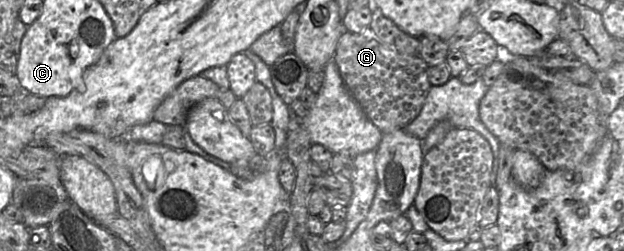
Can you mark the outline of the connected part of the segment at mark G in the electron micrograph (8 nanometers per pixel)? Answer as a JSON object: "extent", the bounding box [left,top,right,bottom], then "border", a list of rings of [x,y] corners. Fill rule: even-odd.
{"extent":[334,28,432,134],"border":[[[370,28],[361,32],[344,31],[339,38],[334,60],[346,87],[383,134],[405,129],[421,112],[432,86],[427,75],[428,65],[419,55],[400,54],[381,41]]]}

